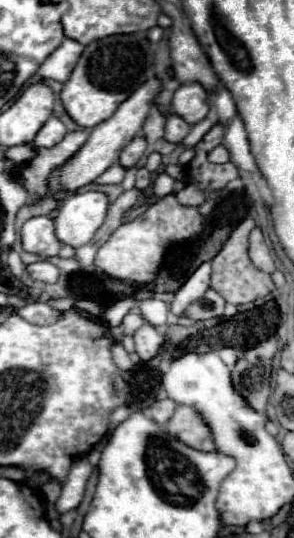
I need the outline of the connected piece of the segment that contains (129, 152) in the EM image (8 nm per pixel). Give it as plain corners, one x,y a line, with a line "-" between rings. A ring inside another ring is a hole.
142,137
132,139
132,143
128,143
128,145
124,147
124,151
120,153
120,165
122,165
124,169
134,167
134,165
138,163
138,159
142,157
144,149
146,149
146,141
144,141

